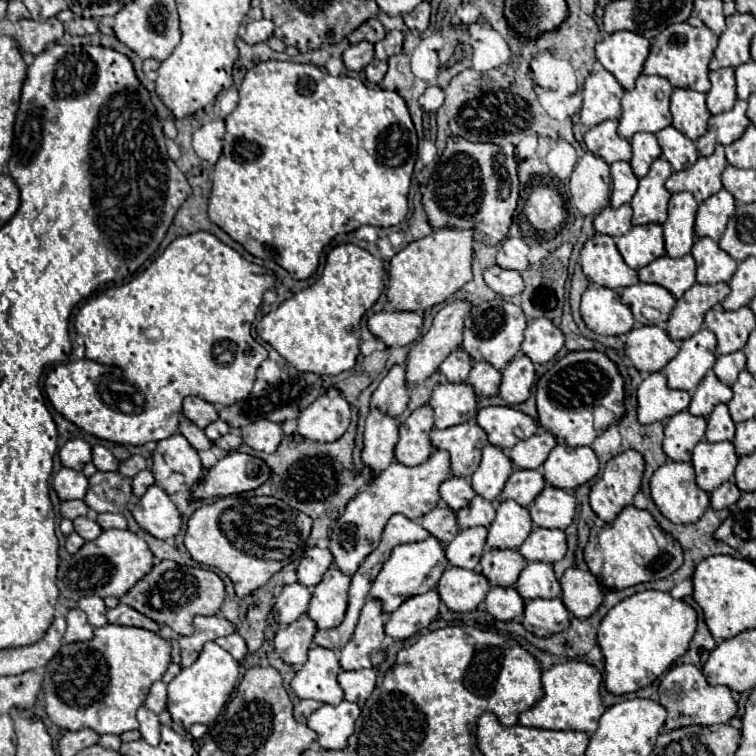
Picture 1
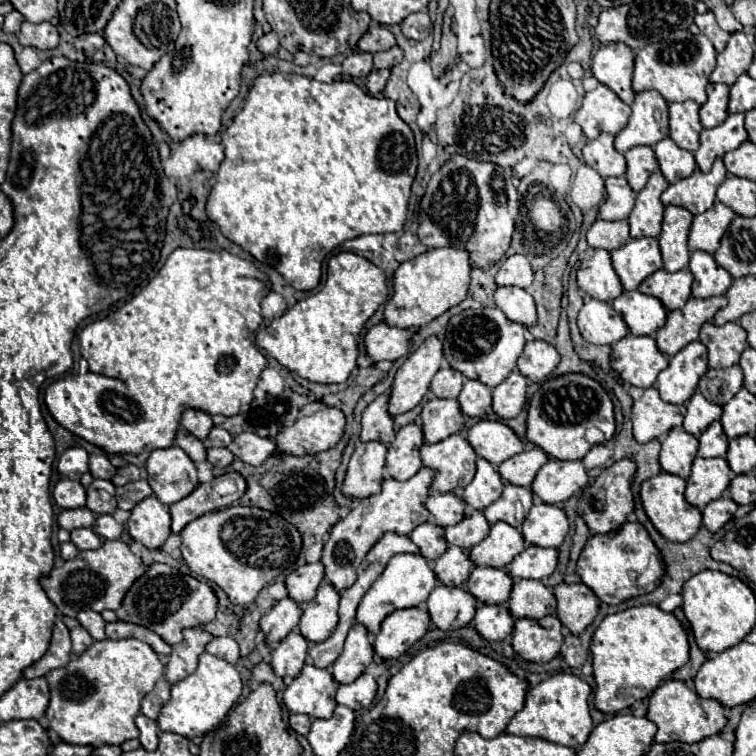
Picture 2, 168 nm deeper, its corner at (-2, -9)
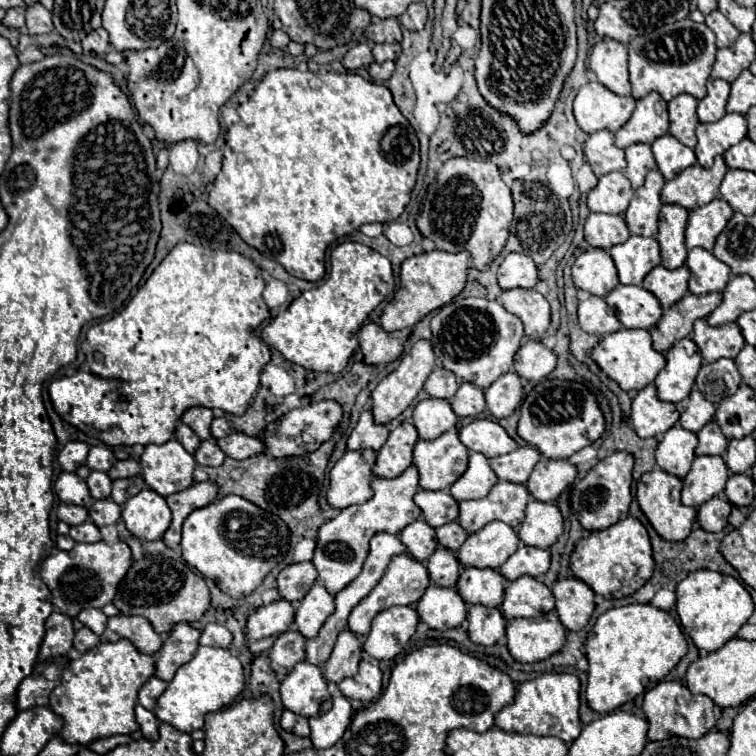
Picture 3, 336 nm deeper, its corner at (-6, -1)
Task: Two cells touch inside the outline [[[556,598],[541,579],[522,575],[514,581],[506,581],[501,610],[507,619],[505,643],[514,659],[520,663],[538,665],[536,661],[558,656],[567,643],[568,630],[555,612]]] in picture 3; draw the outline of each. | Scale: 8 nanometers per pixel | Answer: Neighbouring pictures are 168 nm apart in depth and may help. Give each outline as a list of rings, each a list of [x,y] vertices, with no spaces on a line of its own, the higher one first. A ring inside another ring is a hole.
[[[522,575],[506,581],[501,610],[504,618],[539,618],[555,610],[556,598],[541,579]]]
[[[552,610],[539,618],[507,620],[505,643],[518,662],[538,665],[536,661],[558,656],[567,643],[567,632]]]

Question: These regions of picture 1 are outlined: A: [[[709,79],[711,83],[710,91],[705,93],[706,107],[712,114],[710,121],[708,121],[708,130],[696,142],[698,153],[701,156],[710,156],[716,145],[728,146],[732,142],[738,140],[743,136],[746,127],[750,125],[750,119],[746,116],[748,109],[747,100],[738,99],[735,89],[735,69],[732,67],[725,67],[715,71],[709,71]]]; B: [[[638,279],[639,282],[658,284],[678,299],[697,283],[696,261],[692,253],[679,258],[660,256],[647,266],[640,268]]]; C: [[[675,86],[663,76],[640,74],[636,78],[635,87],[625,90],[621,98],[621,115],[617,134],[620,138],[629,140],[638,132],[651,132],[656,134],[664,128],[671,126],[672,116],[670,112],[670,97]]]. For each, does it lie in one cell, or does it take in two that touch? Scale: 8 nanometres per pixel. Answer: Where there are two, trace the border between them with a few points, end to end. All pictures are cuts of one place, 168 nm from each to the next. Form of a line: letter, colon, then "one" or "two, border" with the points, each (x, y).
A: two, border (737, 98), (730, 109), (712, 115)
B: one
C: one

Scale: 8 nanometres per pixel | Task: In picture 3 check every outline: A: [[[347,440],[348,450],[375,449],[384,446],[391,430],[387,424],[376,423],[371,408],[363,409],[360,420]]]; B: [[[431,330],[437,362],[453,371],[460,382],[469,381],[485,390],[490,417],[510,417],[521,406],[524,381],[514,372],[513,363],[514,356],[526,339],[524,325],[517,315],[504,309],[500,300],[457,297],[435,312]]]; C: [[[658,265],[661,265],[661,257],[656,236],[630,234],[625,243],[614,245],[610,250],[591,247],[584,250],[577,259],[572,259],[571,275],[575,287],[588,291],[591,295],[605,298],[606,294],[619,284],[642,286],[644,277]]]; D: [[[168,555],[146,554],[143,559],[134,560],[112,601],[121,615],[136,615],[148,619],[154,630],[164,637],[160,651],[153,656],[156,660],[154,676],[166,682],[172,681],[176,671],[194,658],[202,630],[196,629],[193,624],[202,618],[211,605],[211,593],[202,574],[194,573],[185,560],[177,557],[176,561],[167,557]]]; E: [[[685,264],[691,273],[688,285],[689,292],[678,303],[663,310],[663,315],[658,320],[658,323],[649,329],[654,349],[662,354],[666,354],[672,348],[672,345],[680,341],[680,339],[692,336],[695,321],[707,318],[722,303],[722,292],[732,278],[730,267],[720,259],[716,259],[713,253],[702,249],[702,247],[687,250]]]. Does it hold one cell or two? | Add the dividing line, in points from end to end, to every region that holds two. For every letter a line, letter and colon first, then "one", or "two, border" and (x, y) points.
A: one
B: two, border (512, 370), (510, 369), (502, 374), (485, 390)
C: two, border (609, 250), (608, 253), (613, 260), (620, 283)
D: two, border (192, 624), (180, 621), (163, 636)
E: two, border (688, 292), (695, 294), (705, 294), (712, 291), (721, 292)

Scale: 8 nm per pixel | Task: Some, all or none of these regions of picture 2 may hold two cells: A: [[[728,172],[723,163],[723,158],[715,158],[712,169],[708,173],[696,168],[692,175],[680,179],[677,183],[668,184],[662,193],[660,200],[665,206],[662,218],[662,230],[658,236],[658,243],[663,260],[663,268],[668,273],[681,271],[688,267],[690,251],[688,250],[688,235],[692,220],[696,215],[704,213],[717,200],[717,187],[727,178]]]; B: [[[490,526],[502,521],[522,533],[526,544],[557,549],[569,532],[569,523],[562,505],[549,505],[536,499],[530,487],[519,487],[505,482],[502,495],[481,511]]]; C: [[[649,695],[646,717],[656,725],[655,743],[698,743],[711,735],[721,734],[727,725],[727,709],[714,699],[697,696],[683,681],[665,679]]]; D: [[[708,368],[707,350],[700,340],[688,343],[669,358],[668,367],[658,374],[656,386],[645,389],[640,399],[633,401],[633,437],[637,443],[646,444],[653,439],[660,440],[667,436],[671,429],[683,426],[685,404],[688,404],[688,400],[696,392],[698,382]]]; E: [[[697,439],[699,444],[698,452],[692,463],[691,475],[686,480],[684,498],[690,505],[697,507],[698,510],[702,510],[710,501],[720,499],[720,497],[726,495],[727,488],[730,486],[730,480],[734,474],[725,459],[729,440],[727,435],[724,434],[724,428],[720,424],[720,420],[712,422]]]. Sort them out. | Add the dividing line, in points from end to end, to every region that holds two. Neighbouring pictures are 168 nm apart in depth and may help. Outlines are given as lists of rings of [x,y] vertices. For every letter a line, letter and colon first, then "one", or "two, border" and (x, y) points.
A: two, border (665, 207), (670, 204), (683, 206), (694, 216)
B: two, border (536, 499), (532, 503), (519, 529)
C: one
D: two, border (656, 386), (658, 394), (663, 400), (684, 405)
E: two, border (697, 456), (721, 456), (724, 458)

